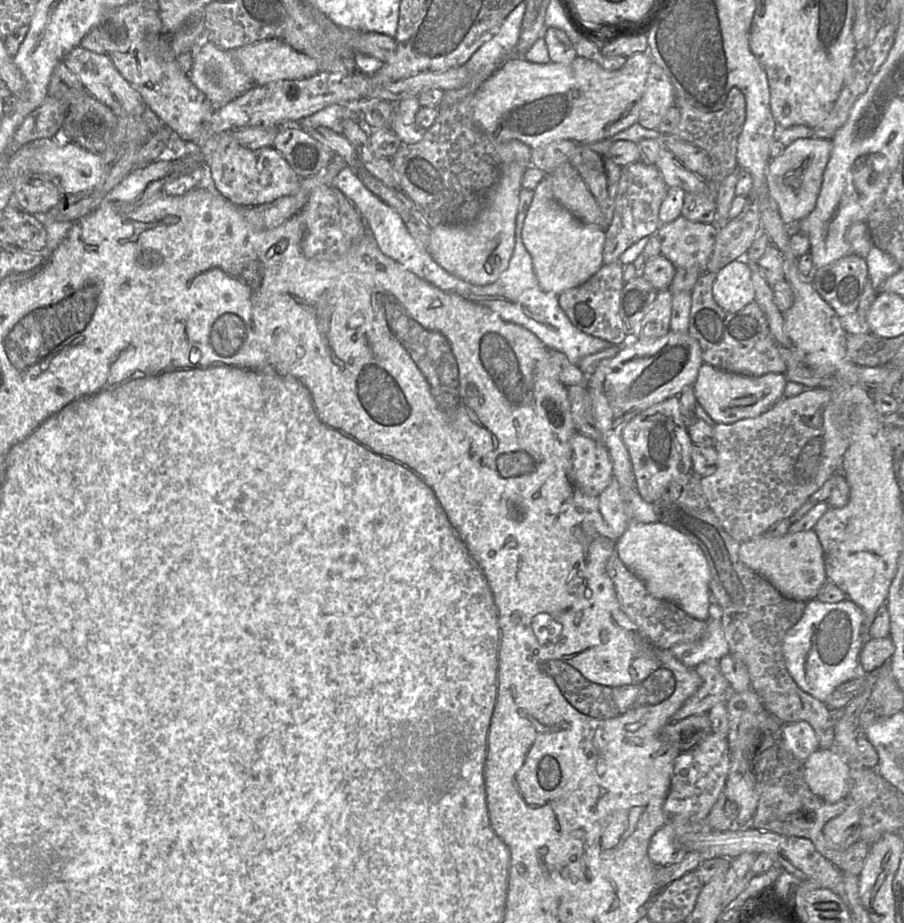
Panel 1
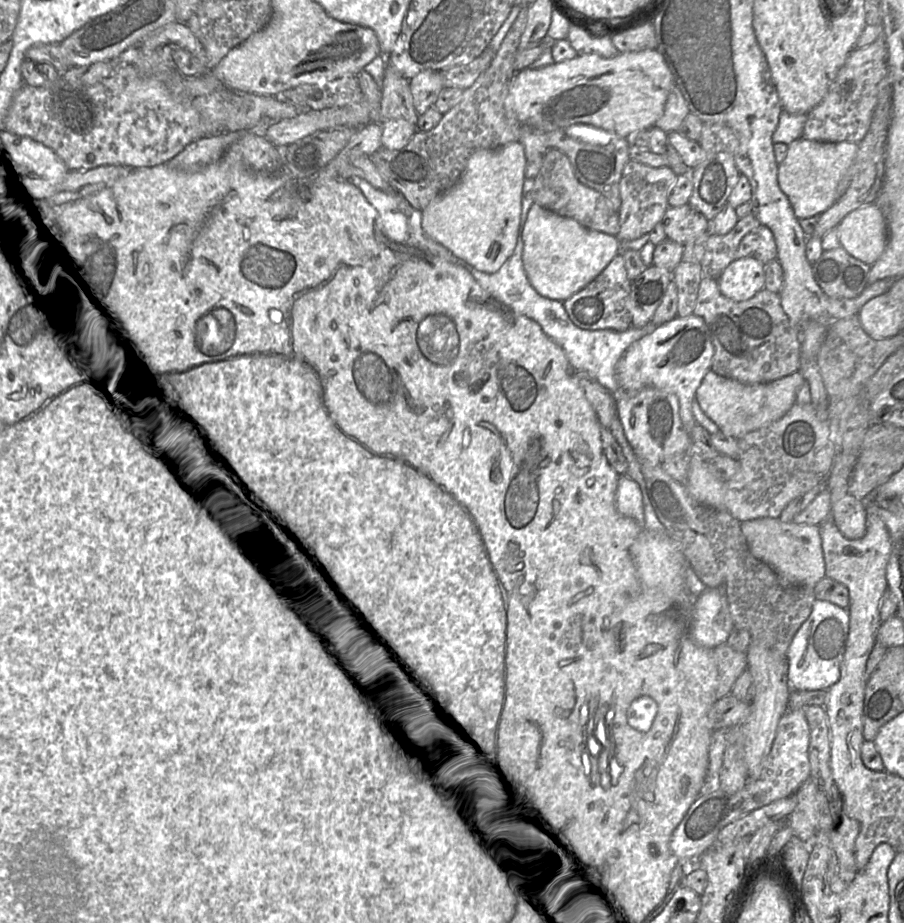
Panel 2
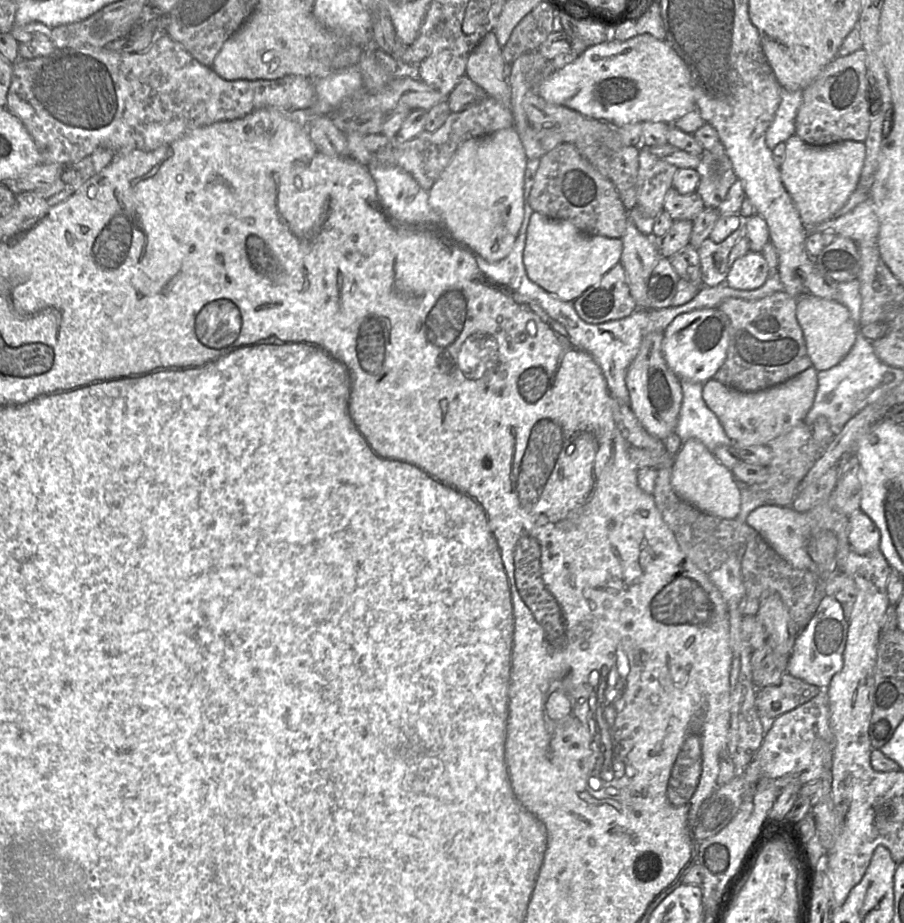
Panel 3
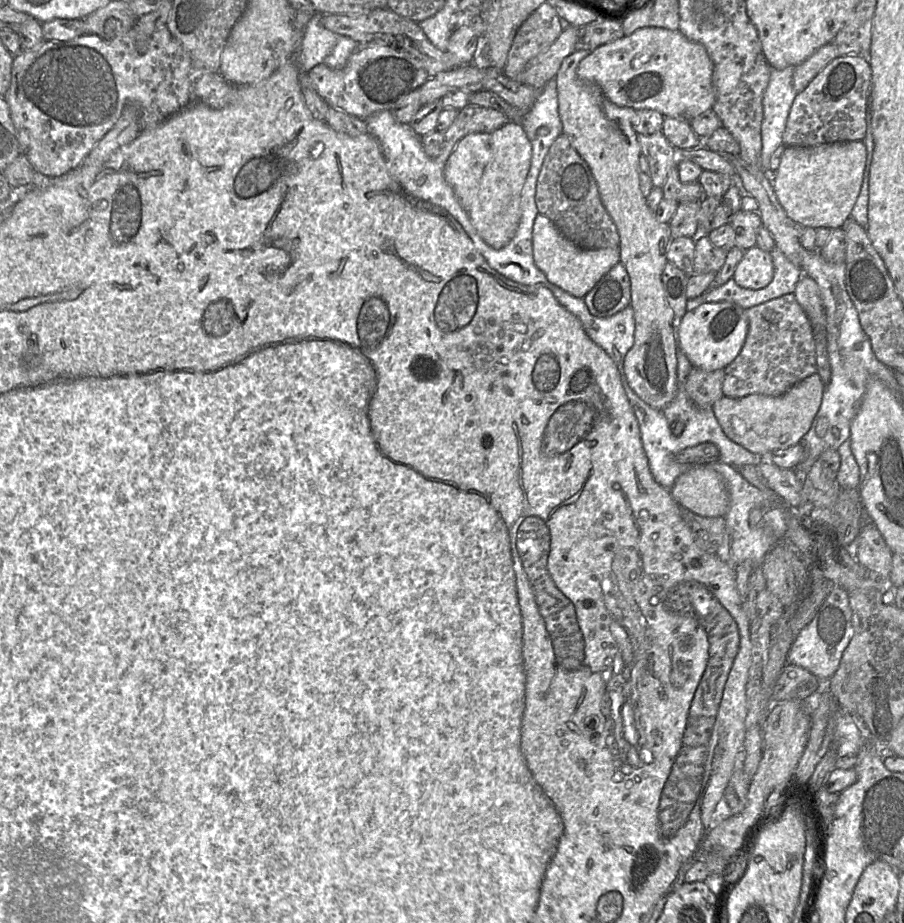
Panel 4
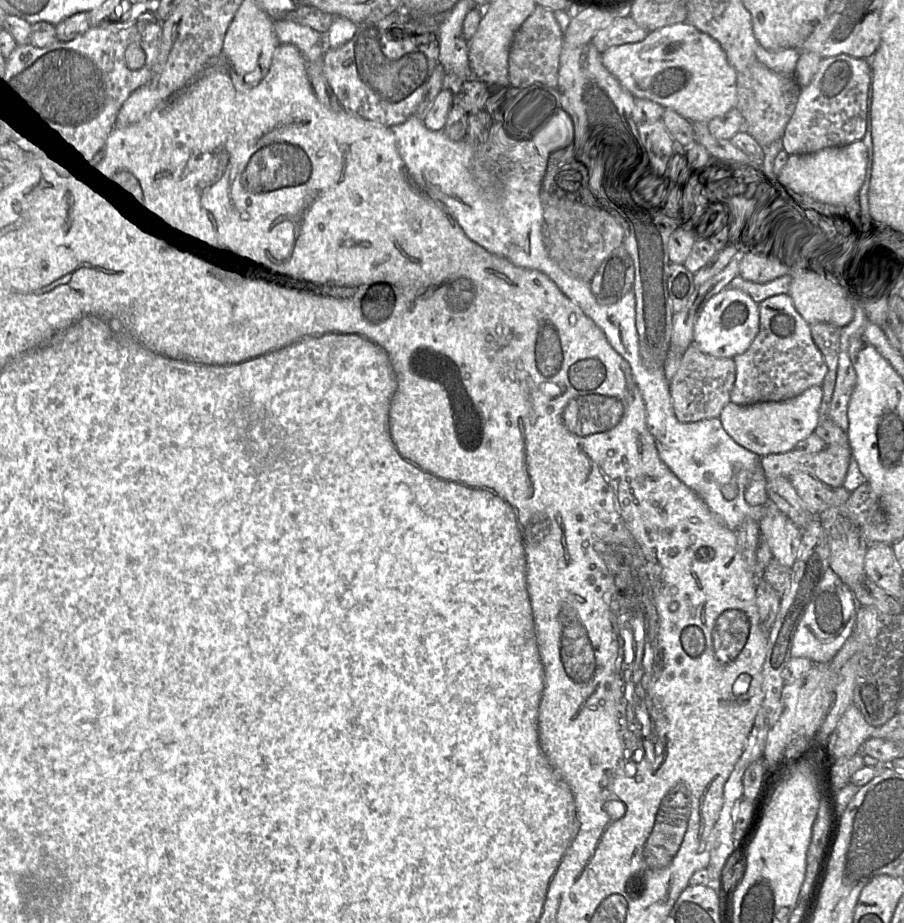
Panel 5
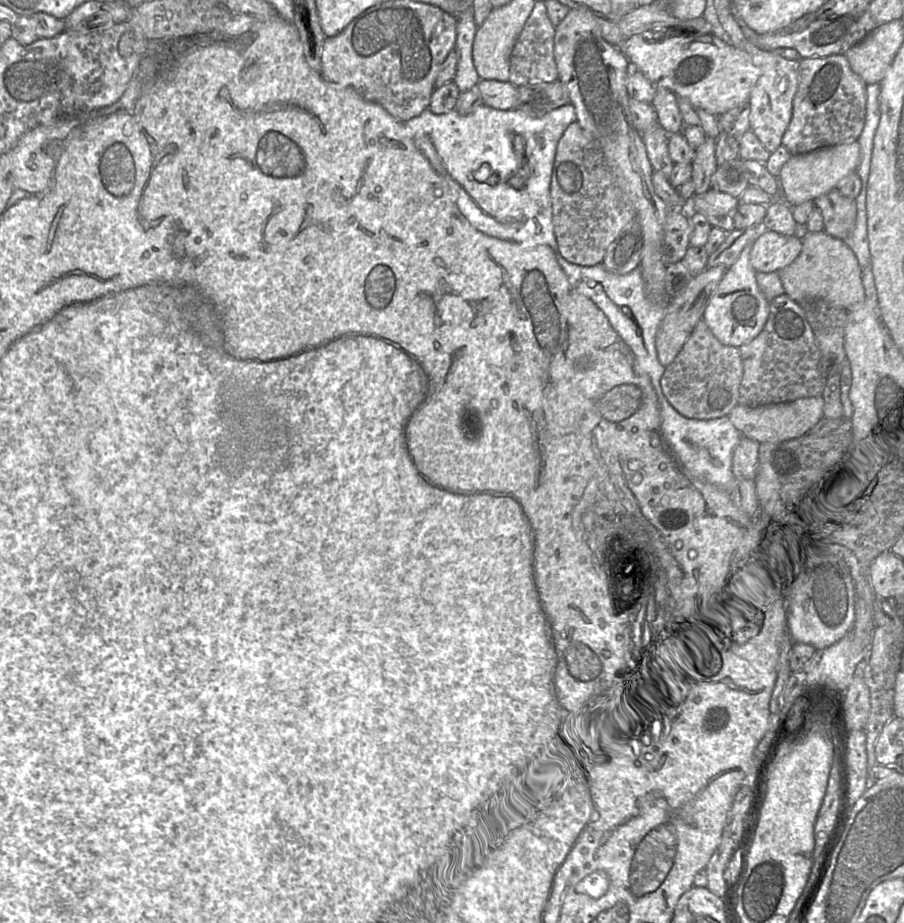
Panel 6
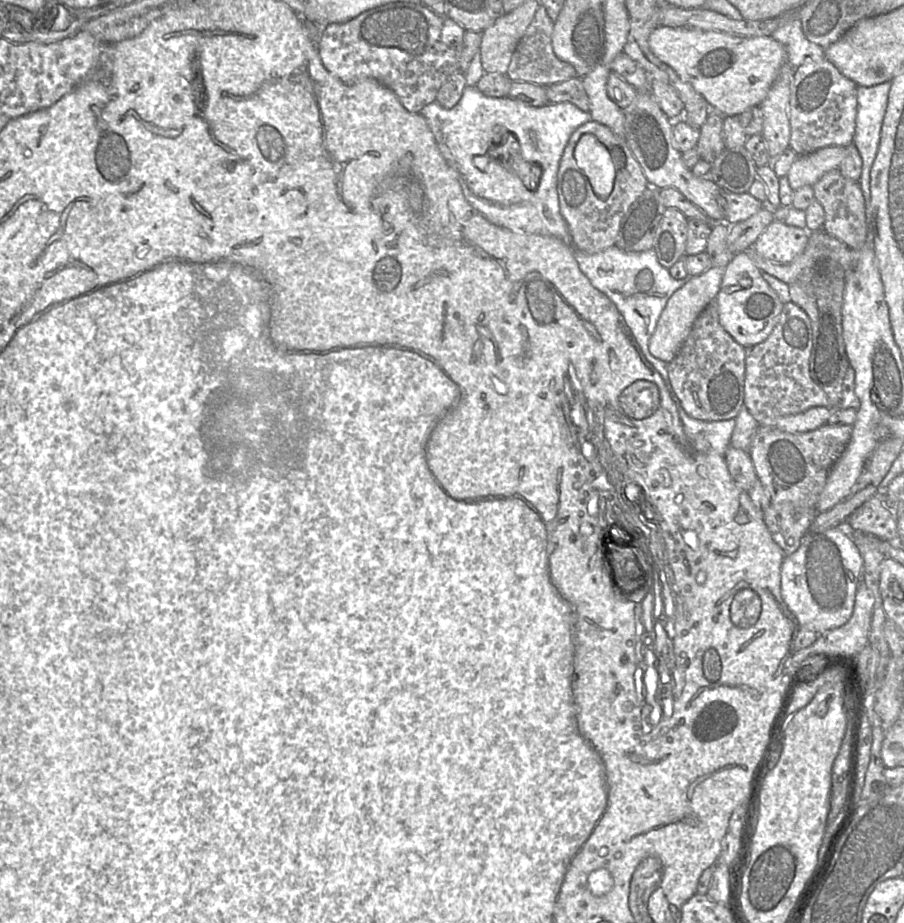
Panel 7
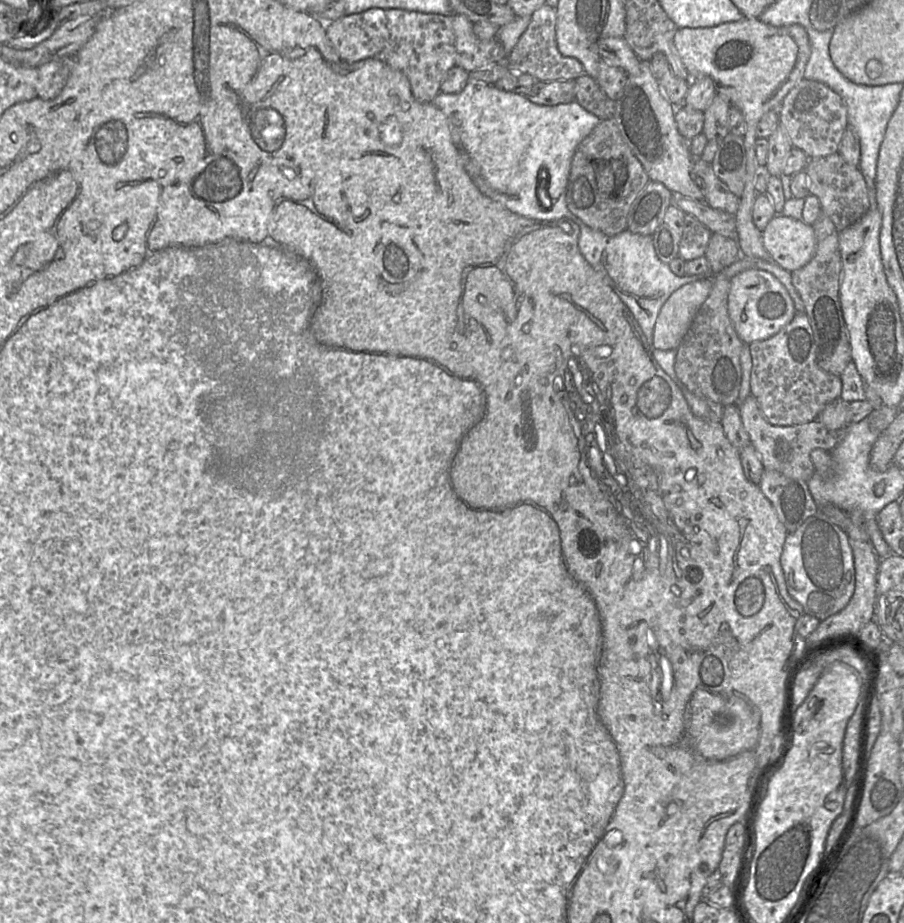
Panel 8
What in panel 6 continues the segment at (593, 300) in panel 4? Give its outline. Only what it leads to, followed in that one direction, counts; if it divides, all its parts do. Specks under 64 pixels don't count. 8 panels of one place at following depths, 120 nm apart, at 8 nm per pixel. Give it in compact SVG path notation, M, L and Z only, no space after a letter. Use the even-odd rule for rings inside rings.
M635 218L610 244L601 264L611 273L625 275L639 266L642 246L642 229Z

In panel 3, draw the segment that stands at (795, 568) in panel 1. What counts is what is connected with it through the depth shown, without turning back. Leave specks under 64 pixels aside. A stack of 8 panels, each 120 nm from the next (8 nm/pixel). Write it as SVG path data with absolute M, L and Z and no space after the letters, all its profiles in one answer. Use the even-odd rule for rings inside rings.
M764 505L753 510L747 517L748 526L754 529L777 554L797 569L815 570L814 563L807 550L810 533L805 513L798 513L792 507Z

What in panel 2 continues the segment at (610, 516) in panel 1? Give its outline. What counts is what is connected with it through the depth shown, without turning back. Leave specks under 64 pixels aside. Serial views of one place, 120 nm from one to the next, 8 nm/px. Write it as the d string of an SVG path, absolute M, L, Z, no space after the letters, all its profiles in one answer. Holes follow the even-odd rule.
M626 474L619 476L615 502L621 515L644 523L644 503L640 486Z

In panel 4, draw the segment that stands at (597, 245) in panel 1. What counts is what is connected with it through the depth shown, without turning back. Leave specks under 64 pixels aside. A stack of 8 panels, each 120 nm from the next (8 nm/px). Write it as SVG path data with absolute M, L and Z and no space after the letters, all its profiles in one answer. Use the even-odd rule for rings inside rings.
M538 213L532 231L533 258L547 280L571 294L583 298L614 265L620 262L619 247L583 249L566 238L546 216Z

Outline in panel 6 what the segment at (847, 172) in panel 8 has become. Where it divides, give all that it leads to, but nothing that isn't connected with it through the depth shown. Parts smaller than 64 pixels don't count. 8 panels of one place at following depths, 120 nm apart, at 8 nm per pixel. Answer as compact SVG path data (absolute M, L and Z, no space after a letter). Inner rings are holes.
M836 188L818 197L814 203L821 211L827 234L841 240L851 237L856 225L856 200L843 196Z

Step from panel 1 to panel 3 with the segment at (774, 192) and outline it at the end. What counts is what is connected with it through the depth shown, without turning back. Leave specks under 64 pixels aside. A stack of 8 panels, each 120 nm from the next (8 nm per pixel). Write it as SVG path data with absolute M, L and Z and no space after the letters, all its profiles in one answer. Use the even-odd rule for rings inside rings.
M793 135L785 144L785 158L779 167L781 181L802 223L810 228L832 219L858 186L866 154L864 143L850 140L829 145L809 145Z

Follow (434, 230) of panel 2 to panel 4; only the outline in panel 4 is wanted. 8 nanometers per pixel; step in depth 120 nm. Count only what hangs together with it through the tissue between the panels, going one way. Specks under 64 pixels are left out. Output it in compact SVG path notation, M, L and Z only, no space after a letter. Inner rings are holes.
M508 122L491 133L473 133L454 147L444 177L468 212L481 238L501 249L514 237L521 218L522 189L530 169L531 143L520 123Z

